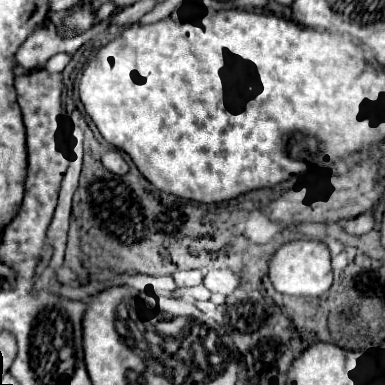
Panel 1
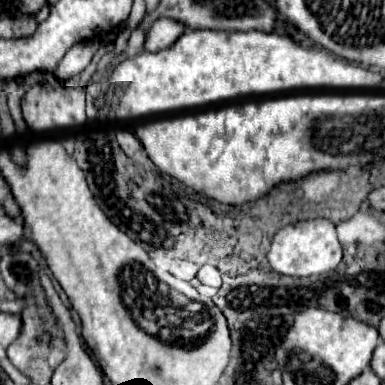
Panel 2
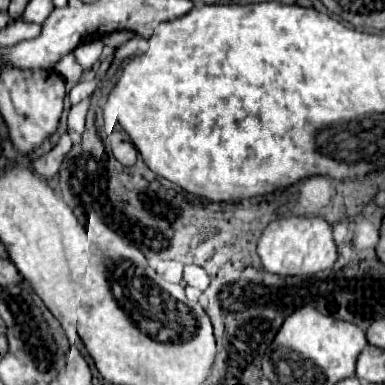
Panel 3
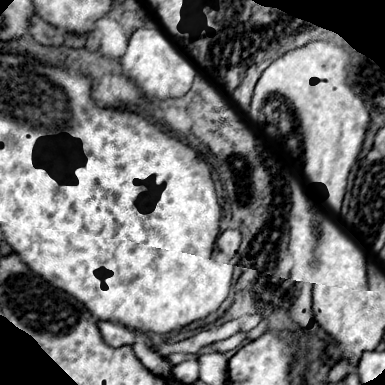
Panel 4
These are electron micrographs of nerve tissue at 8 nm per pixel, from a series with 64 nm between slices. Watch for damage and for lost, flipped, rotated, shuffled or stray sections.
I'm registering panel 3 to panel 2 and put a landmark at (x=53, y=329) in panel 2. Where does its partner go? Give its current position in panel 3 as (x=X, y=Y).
(x=46, y=353)

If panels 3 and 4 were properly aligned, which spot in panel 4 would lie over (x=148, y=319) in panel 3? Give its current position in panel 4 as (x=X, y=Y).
(x=292, y=130)

